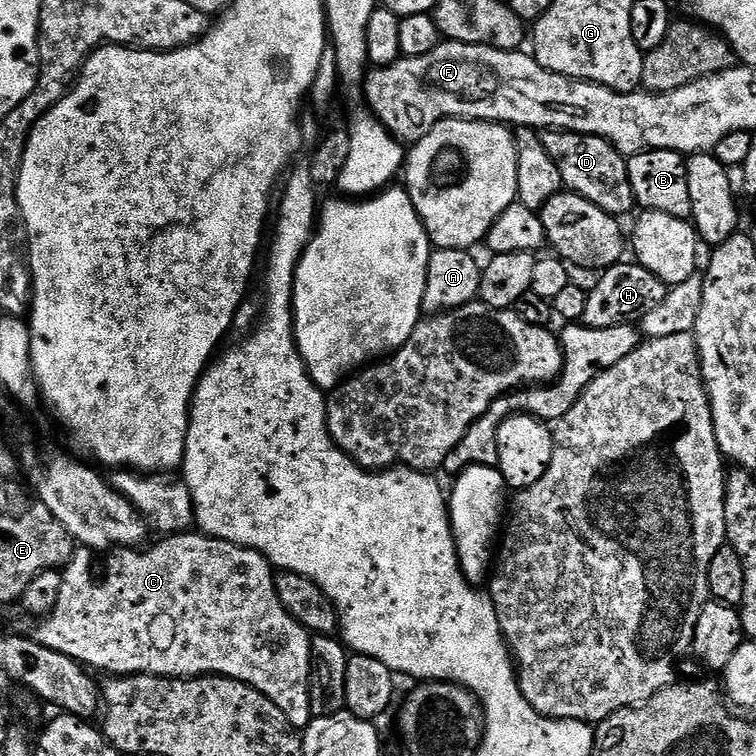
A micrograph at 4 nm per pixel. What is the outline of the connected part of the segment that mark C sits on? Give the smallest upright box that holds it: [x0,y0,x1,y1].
[34,530,314,730]

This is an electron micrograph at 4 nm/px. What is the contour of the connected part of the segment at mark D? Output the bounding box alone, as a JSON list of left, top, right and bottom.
[540,132,636,218]

